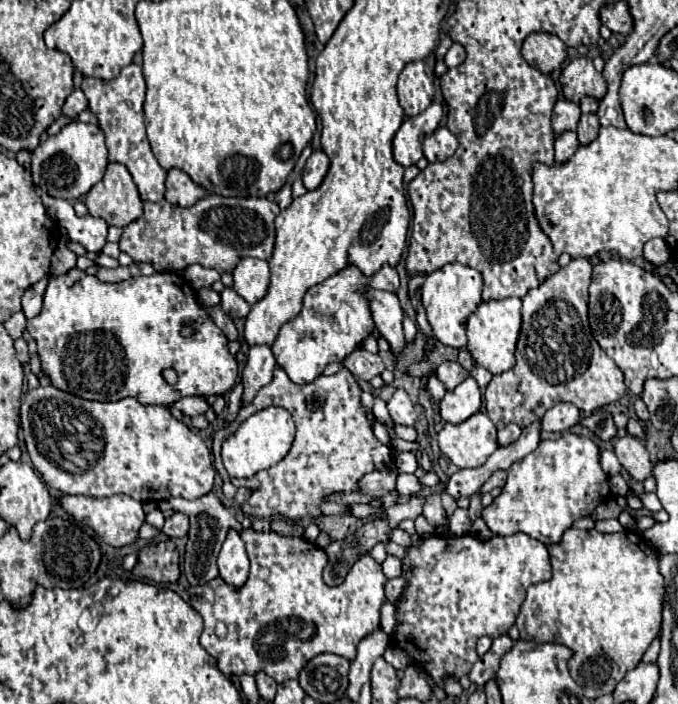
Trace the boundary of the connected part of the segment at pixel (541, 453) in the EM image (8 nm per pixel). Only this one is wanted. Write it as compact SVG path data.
M563 433L559 439L541 441L535 451L509 467L509 477L505 487L501 489L501 495L497 495L491 505L483 507L481 517L495 535L513 535L523 531L545 545L553 545L561 541L561 535L565 533L565 529L571 527L575 519L591 515L595 507L609 497L609 477L599 465L599 447L589 437Z

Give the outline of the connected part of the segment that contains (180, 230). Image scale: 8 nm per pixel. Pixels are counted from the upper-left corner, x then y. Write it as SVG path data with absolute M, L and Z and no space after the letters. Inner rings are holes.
M205 195L193 207L171 205L165 199L145 203L139 219L123 227L119 247L135 263L151 263L157 271L179 271L187 265L199 263L231 273L245 257L271 259L275 245L275 217L279 207L267 197L221 197Z

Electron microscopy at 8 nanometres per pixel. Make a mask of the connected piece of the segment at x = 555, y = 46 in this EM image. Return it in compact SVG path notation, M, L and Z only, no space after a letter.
M531 33L525 41L523 41L523 59L539 69L541 73L549 75L553 69L559 69L561 63L567 59L567 51L565 51L565 43L551 33Z

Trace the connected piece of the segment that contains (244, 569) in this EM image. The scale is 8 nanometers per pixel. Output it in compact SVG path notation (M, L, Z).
M229 529L223 549L219 553L219 575L233 587L241 587L249 575L249 559L245 553L245 543L239 531Z

